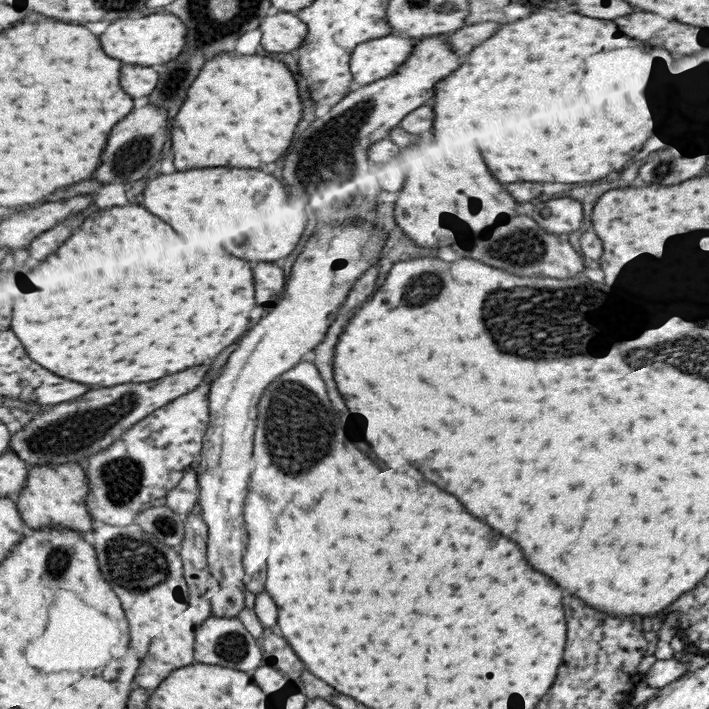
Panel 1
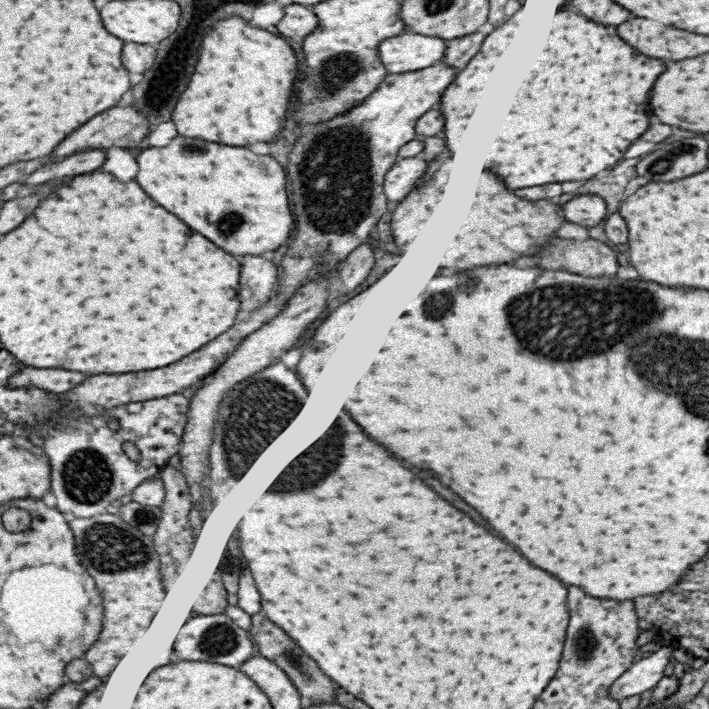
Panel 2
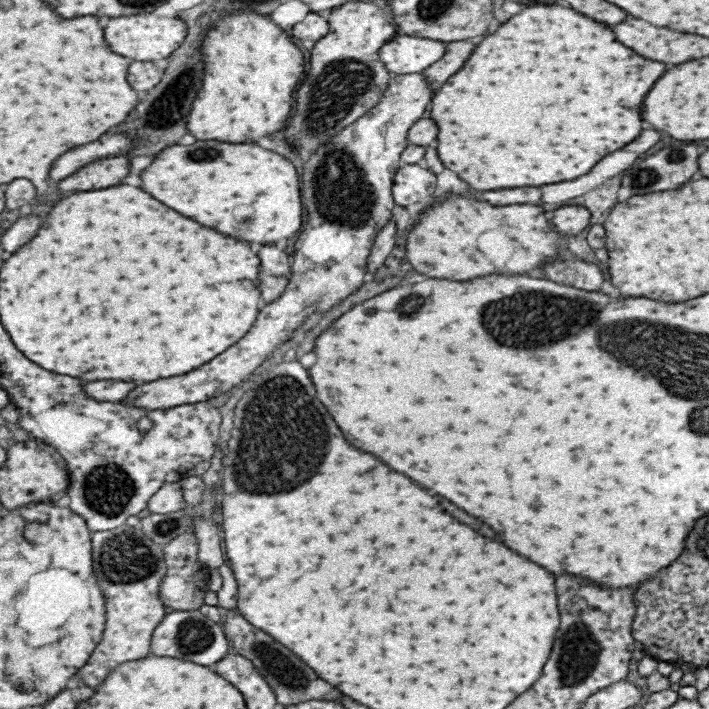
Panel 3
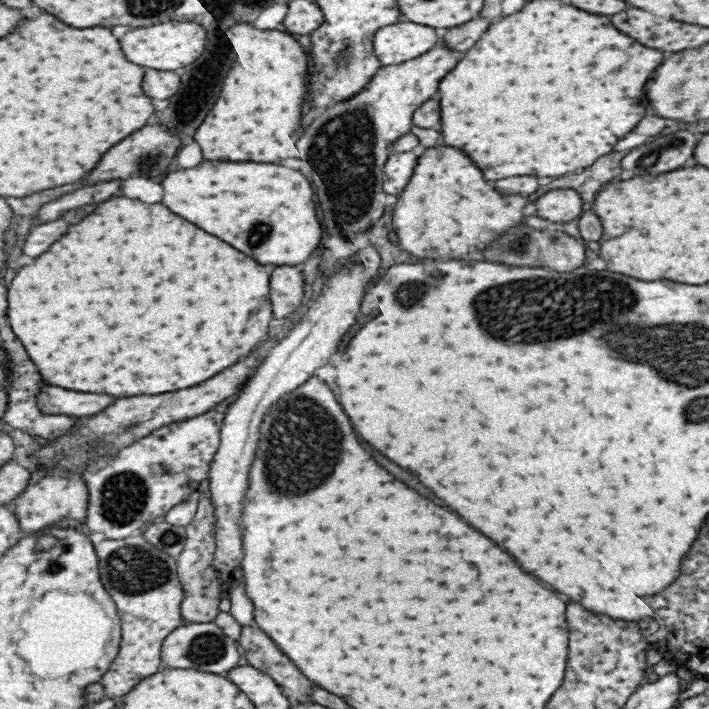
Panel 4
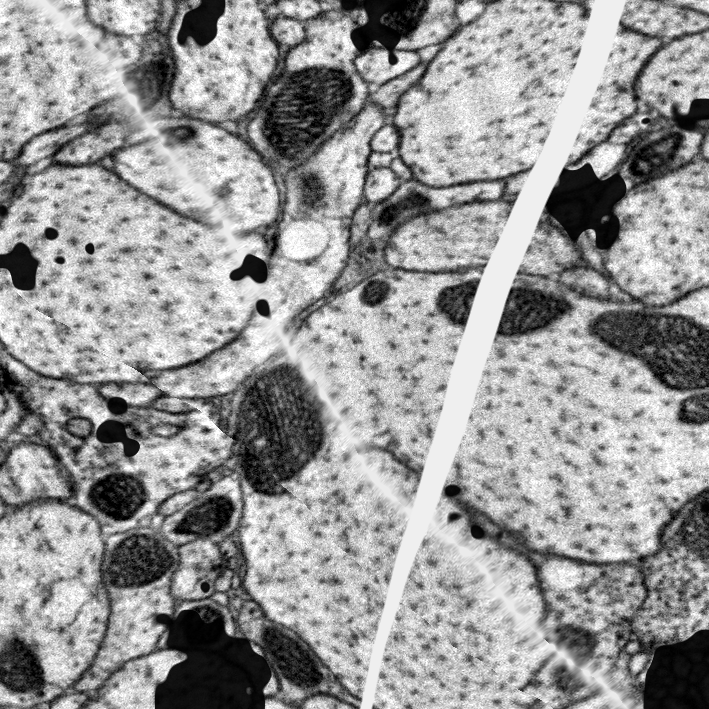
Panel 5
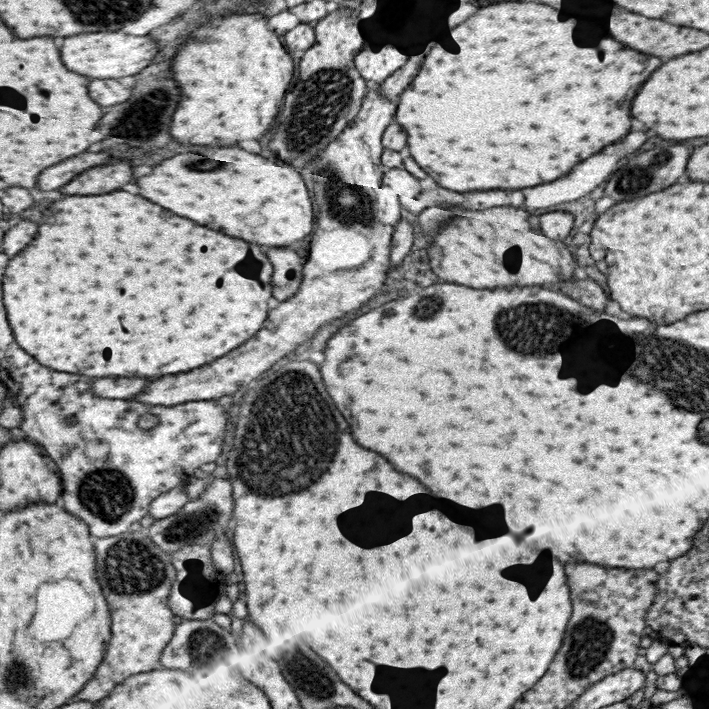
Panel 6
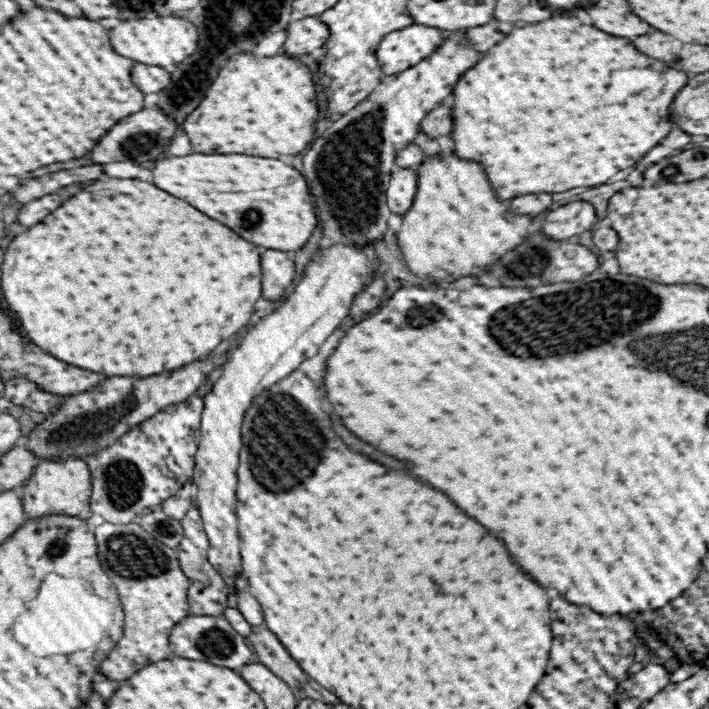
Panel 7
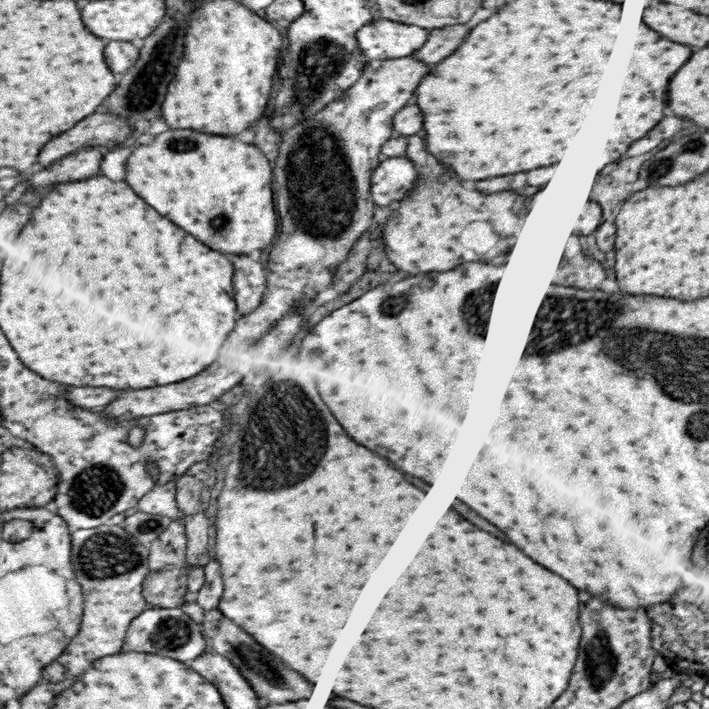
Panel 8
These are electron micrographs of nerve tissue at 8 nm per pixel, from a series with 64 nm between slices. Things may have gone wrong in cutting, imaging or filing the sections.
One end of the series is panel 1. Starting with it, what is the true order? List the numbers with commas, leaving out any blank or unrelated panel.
1, 7, 4, 2, 8, 3, 6, 5

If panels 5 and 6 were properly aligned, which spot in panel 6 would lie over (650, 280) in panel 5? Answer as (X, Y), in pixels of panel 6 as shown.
(648, 303)

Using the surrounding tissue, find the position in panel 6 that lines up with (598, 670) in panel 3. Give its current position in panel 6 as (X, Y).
(610, 656)

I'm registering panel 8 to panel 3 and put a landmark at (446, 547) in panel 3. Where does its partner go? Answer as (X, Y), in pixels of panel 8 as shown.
(468, 554)

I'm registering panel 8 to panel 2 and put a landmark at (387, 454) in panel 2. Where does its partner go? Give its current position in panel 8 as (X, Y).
(361, 443)

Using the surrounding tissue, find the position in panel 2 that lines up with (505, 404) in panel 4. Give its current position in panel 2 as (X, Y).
(541, 432)

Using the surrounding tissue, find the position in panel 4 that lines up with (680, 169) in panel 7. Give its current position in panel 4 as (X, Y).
(661, 155)

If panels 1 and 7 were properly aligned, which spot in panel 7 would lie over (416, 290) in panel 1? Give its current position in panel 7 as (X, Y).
(420, 314)

